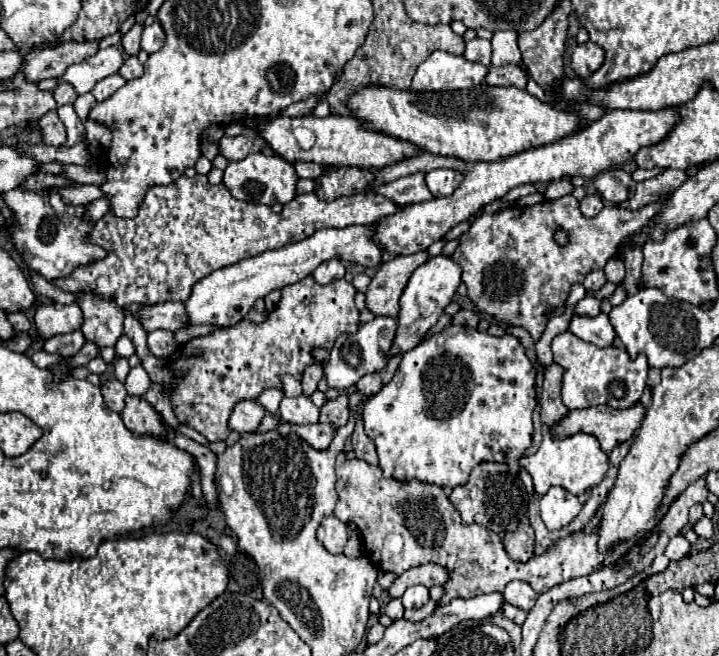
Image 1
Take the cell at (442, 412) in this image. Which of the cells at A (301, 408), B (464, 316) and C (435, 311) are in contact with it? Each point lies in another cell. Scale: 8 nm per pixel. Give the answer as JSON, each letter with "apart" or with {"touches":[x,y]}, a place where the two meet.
{"A":"apart","B":{"touches":[464,325]},"C":{"touches":[412,348]}}

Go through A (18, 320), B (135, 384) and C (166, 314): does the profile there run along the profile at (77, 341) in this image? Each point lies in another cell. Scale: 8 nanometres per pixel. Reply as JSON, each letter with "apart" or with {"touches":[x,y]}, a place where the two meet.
{"A":"apart","B":"apart","C":"apart"}

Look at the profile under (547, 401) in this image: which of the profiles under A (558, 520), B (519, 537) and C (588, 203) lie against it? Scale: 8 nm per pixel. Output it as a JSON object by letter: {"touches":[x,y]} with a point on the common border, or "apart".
{"A":"apart","B":"apart","C":"apart"}

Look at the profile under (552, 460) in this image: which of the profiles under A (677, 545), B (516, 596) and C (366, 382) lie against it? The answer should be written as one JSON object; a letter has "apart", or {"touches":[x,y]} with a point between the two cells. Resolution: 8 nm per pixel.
{"A":"apart","B":"apart","C":"apart"}

